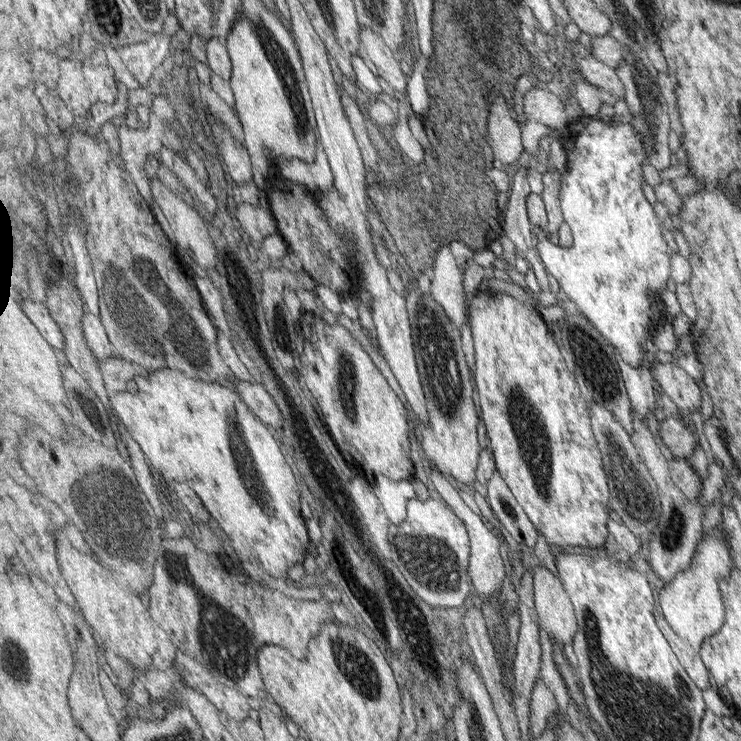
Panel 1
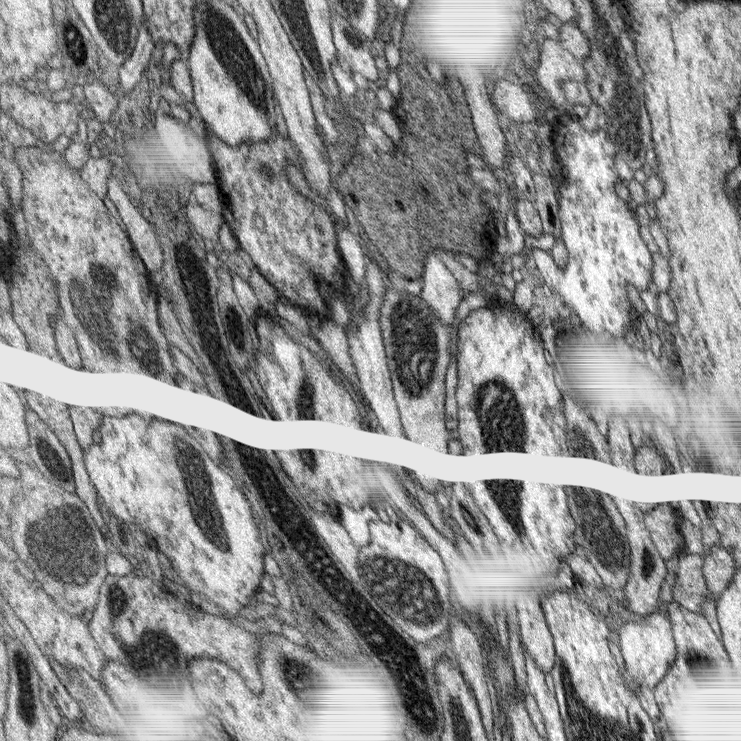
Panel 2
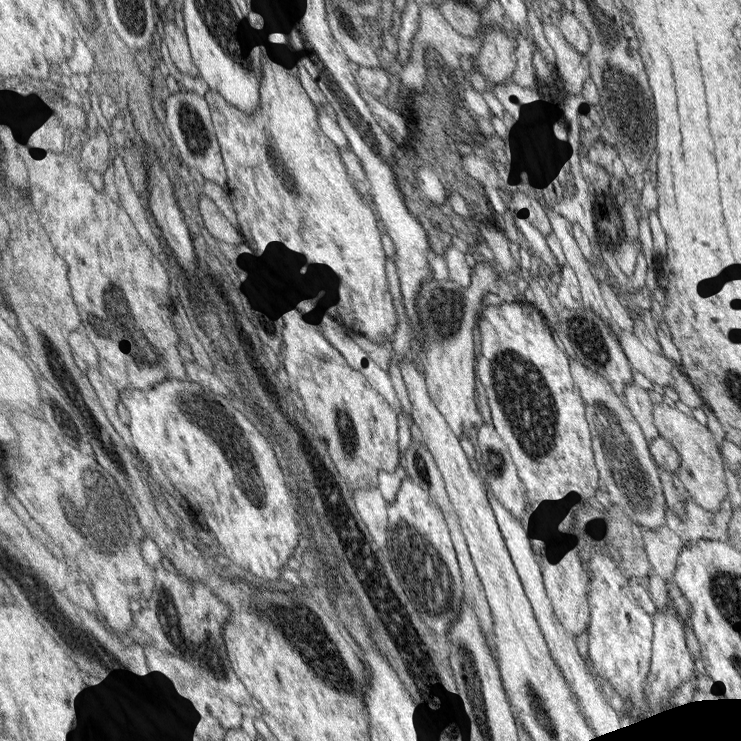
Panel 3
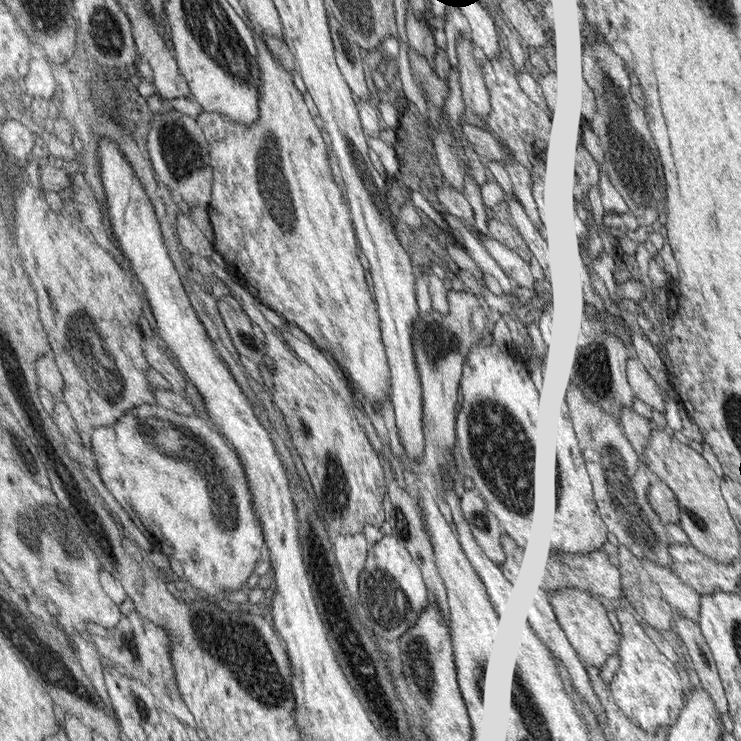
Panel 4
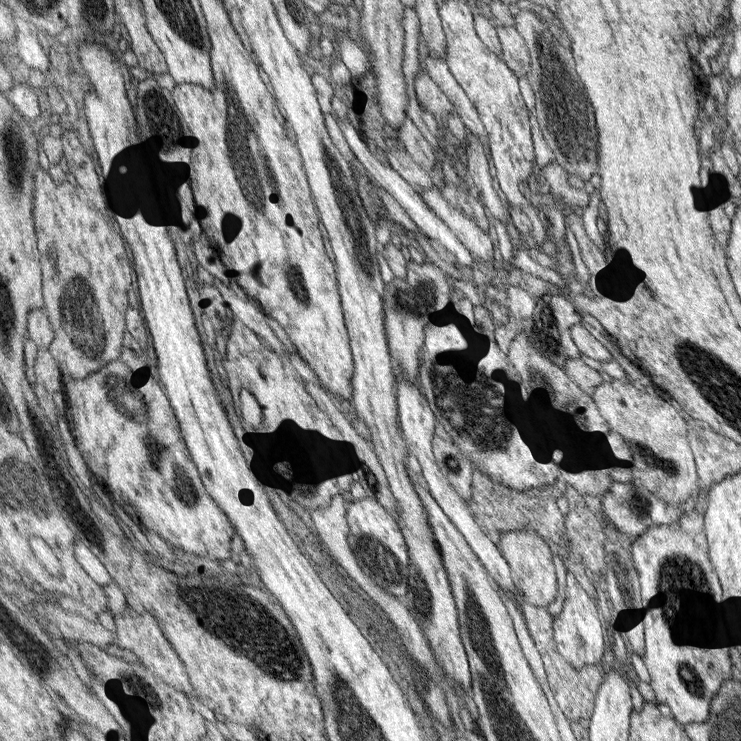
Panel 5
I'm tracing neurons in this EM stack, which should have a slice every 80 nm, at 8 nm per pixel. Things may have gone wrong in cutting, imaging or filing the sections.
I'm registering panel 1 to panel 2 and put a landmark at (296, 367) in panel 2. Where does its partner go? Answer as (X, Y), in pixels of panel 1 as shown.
(342, 366)

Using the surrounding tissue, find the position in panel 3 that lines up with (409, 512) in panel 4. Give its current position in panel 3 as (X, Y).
(428, 454)

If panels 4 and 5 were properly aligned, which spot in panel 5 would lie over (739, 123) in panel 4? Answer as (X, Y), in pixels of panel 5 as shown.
(665, 49)

